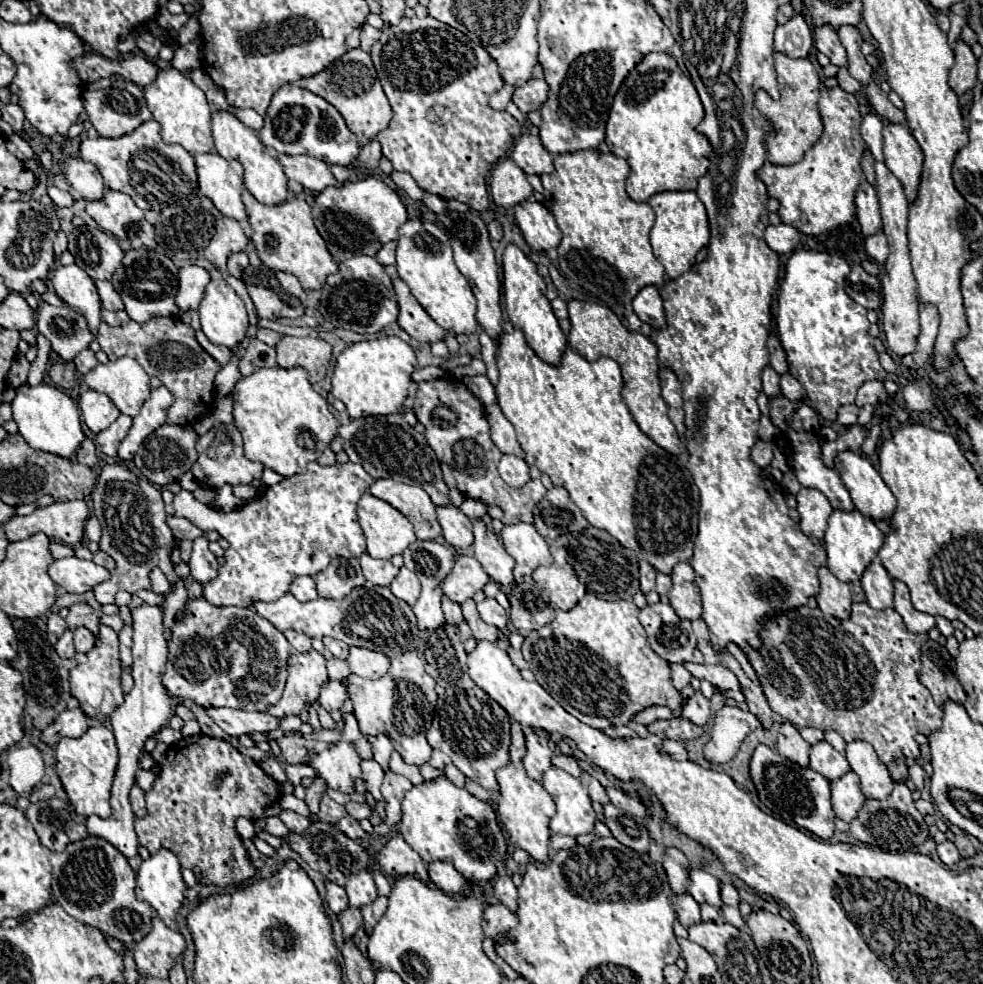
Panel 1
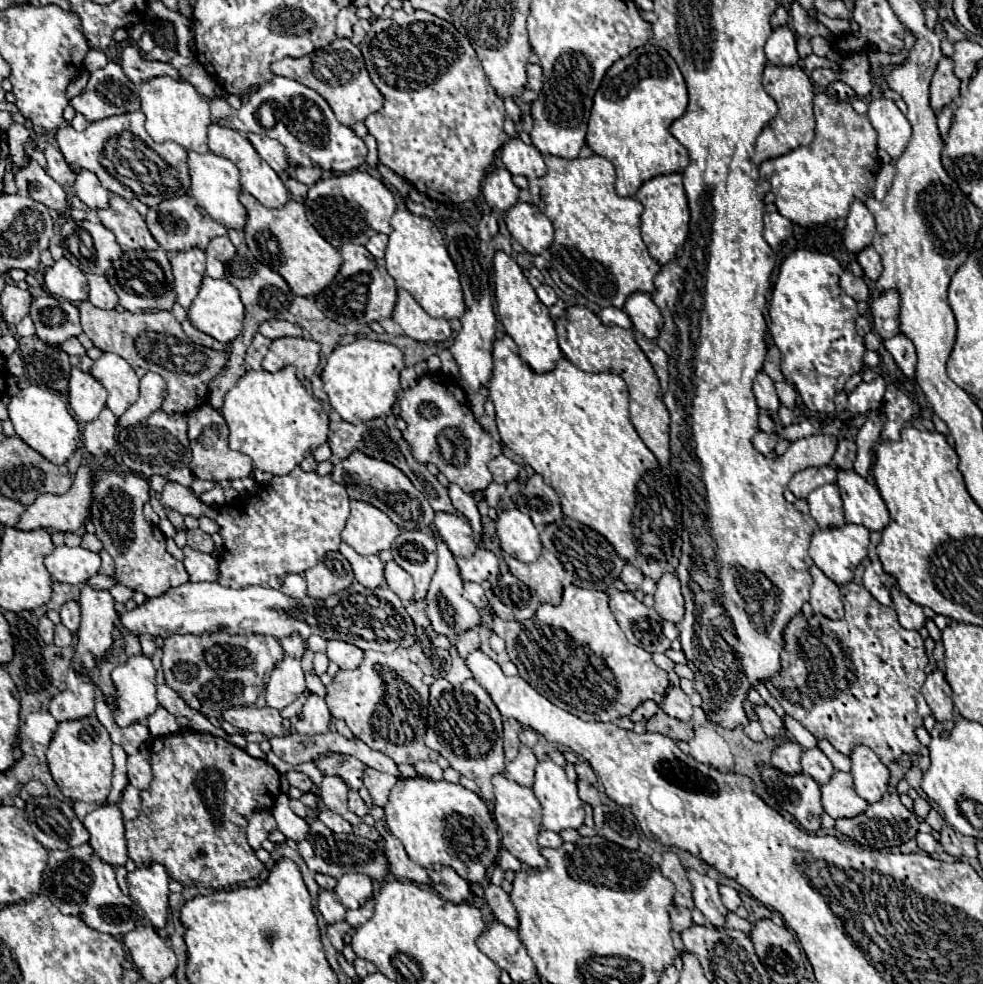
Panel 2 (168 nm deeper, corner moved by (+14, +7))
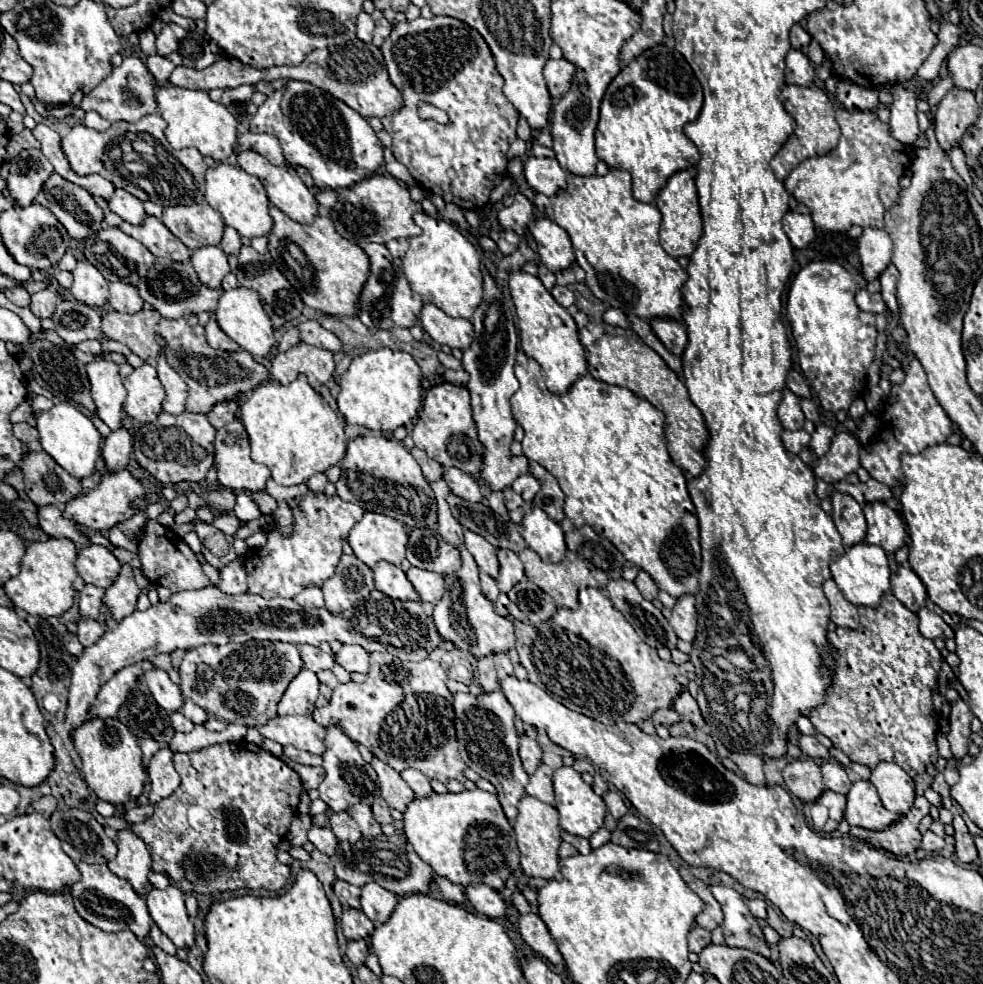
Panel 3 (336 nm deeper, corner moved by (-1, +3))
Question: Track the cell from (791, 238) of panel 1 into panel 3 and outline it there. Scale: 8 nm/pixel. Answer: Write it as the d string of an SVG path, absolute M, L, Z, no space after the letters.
M788 211L782 219L782 227L794 249L802 249L814 239L814 221L810 215Z

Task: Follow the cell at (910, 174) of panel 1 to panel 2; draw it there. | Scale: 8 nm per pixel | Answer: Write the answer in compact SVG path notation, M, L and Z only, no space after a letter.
M883 97L869 103L867 115L873 129L877 131L877 147L885 149L895 163L905 151L911 137L911 125L907 117L897 109L891 99Z

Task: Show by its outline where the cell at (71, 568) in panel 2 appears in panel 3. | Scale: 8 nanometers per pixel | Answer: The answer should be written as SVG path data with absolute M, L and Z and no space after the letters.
M88 545L78 551L76 571L86 583L108 589L120 573L120 561L106 547Z

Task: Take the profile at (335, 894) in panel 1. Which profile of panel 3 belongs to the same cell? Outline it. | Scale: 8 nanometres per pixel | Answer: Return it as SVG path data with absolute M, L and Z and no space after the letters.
M346 909L342 915L342 931L348 941L356 941L356 939L364 939L366 935L372 935L374 925L362 911Z

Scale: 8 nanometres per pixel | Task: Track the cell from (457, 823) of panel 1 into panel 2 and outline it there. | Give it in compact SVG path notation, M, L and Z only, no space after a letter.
M399 779L385 805L385 821L415 863L425 869L449 865L471 883L485 881L487 867L495 863L499 853L497 825L485 801L473 791L443 779Z

